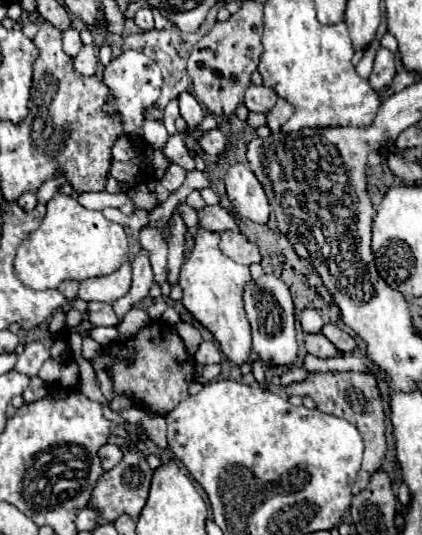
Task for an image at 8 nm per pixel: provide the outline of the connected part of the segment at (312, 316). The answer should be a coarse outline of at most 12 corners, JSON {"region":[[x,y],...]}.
{"region":[[303,310],[305,334],[319,334],[325,324],[317,310]]}

